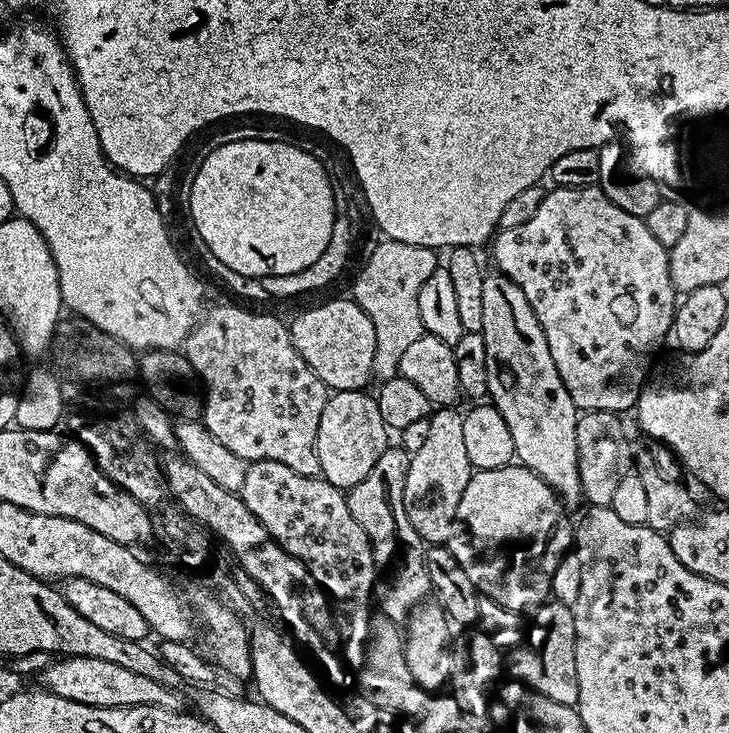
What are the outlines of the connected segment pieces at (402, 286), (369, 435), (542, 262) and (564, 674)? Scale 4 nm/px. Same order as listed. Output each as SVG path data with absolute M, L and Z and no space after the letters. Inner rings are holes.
M387 238L381 241L369 254L364 269L357 274L350 296L358 306L362 306L362 310L366 310L370 322L374 322L376 353L372 370L381 381L386 381L399 373L402 354L406 354L409 346L425 335L422 314L418 314L418 294L422 282L434 274L438 260L433 249Z
M367 391L332 392L326 402L326 410L322 410L322 422L318 422L318 462L320 476L332 483L335 488L350 490L370 470L374 470L374 462L382 458L382 454L390 447L390 429L382 422L382 410L378 410L375 395Z
M599 186L591 188L553 187L551 190L545 191L541 205L528 222L523 222L522 225L515 226L513 229L500 228L491 241L491 248L492 260L496 263L495 271L501 276L510 278L510 282L514 282L520 287L522 294L526 294L526 302L530 302L534 314L542 326L542 334L546 334L546 342L550 346L550 358L554 358L554 366L558 366L558 374L562 378L566 390L570 390L570 398L576 403L577 409L584 412L614 412L617 414L624 414L627 408L628 411L635 409L640 391L644 389L650 375L648 363L651 362L656 347L664 339L669 339L672 321L678 307L678 293L670 278L669 249L664 248L662 242L658 242L658 238L654 238L654 234L650 234L644 217L626 214L626 210L614 206L614 202L610 202L610 198L606 198L606 194Z
M545 602L535 609L533 620L522 643L511 649L506 656L506 672L513 681L531 688L539 696L550 698L550 702L575 708L578 702L578 666L574 662L576 631L574 614L569 605Z

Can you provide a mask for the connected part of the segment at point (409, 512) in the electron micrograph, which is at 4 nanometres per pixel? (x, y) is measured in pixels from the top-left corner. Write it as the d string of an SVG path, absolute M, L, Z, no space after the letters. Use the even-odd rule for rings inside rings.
M440 406L429 415L430 434L426 443L411 453L408 462L404 487L406 518L410 518L410 526L414 526L420 537L432 546L447 545L456 522L458 502L462 502L462 490L466 490L474 471L462 435L464 412L458 409Z

